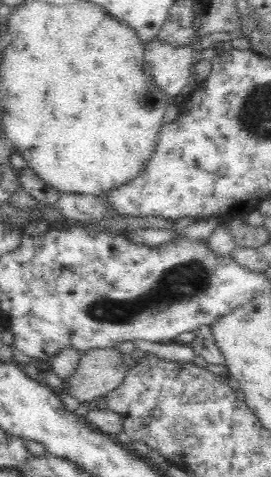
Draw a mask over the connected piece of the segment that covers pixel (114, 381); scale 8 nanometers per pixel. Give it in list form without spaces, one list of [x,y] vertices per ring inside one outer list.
[[[115,348],[95,349],[82,353],[78,362],[78,368],[74,374],[66,380],[66,388],[62,389],[66,394],[76,398],[80,403],[95,402],[98,397],[104,397],[106,393],[112,392],[118,385],[122,384],[128,364],[124,361],[120,353]]]

